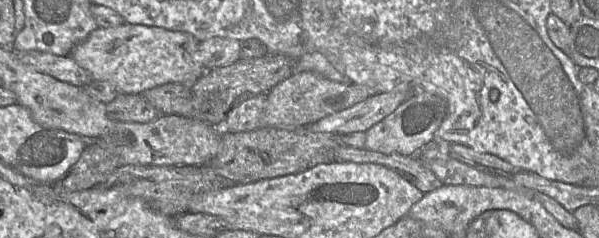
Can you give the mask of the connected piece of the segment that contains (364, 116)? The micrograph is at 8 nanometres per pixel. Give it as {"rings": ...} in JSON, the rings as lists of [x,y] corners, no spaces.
{"rings":[[[399,91],[372,95],[351,107],[312,123],[309,127],[314,132],[339,136],[366,132],[391,114],[403,101],[405,101],[405,94]]]}

